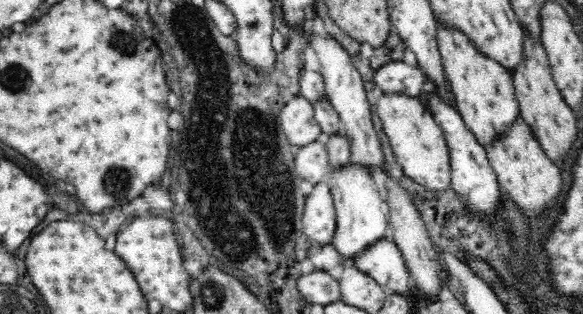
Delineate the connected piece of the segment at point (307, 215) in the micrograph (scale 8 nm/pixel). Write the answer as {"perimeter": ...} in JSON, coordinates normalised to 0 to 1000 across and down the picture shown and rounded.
{"perimeter":[[[559,576],[545,583],[533,618],[525,624],[521,643],[521,675],[518,688],[518,736],[523,739],[527,758],[533,771],[547,774],[549,780],[568,780],[571,752],[575,752],[575,659],[569,611]]]}

